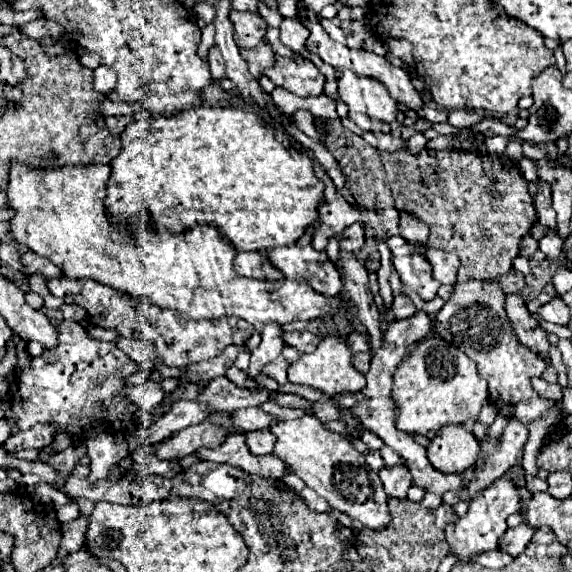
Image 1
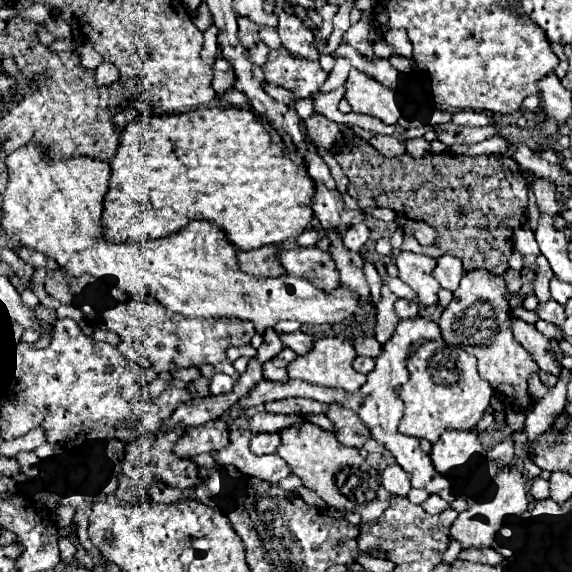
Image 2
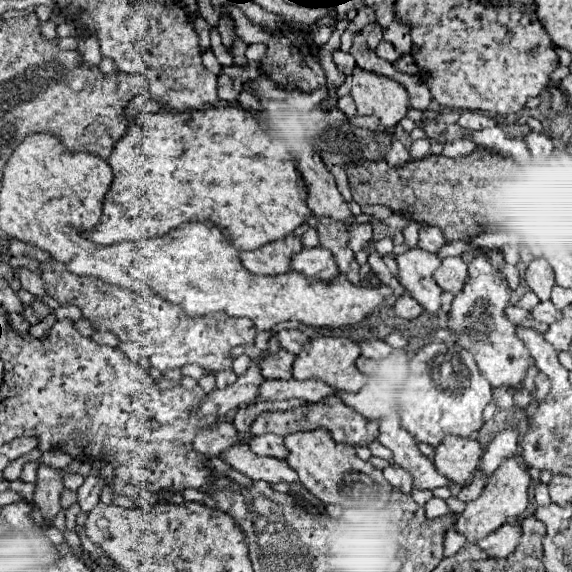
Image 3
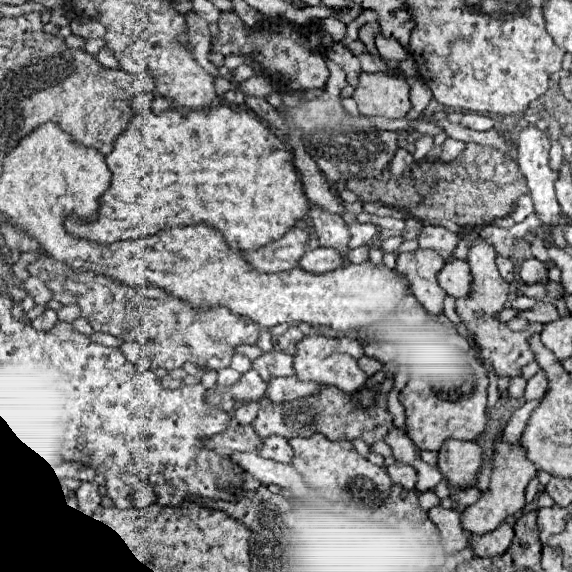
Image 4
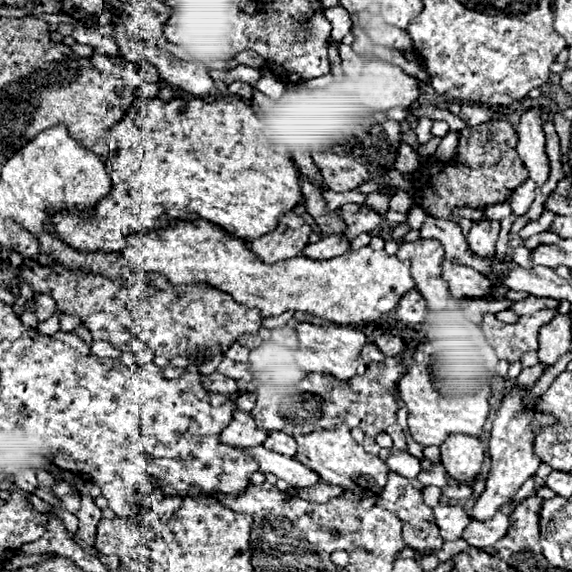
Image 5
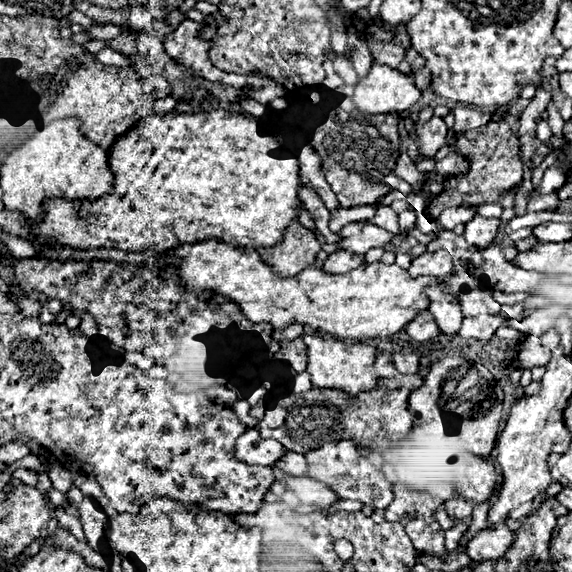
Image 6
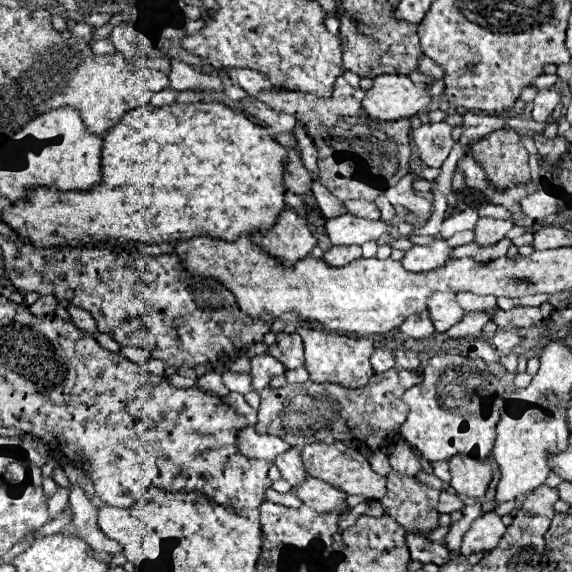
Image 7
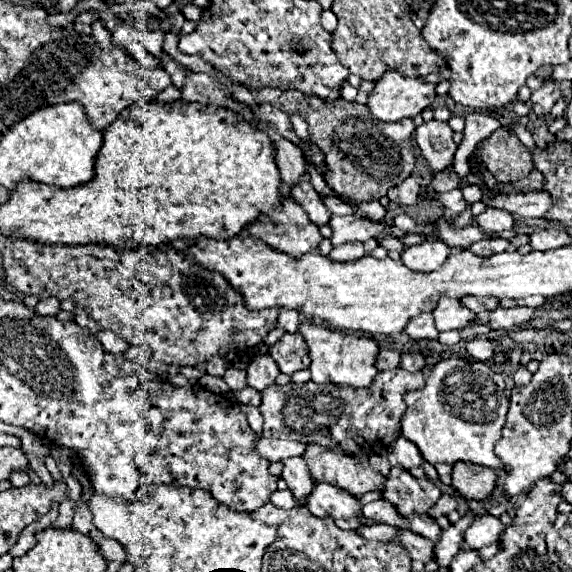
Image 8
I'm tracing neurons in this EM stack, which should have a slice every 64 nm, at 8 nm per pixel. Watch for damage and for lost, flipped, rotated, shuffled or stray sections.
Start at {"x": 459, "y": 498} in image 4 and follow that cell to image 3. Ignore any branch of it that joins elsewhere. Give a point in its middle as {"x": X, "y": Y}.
{"x": 470, "y": 493}

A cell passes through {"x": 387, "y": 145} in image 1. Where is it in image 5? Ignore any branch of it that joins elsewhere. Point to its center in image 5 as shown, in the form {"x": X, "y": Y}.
{"x": 409, "y": 163}

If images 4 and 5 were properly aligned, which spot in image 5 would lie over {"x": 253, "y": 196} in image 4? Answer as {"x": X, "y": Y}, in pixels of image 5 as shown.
{"x": 252, "y": 187}

